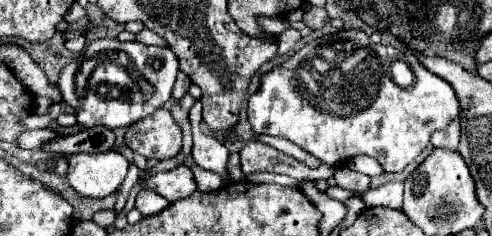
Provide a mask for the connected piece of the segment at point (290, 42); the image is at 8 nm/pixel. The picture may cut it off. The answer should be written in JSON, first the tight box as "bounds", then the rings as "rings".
{"bounds":[276,28,302,56],"rings":[[[294,28],[284,30],[284,32],[278,36],[278,52],[276,52],[276,56],[284,56],[284,54],[288,54],[300,38],[302,38],[302,36],[300,36],[298,30],[294,30]]]}

